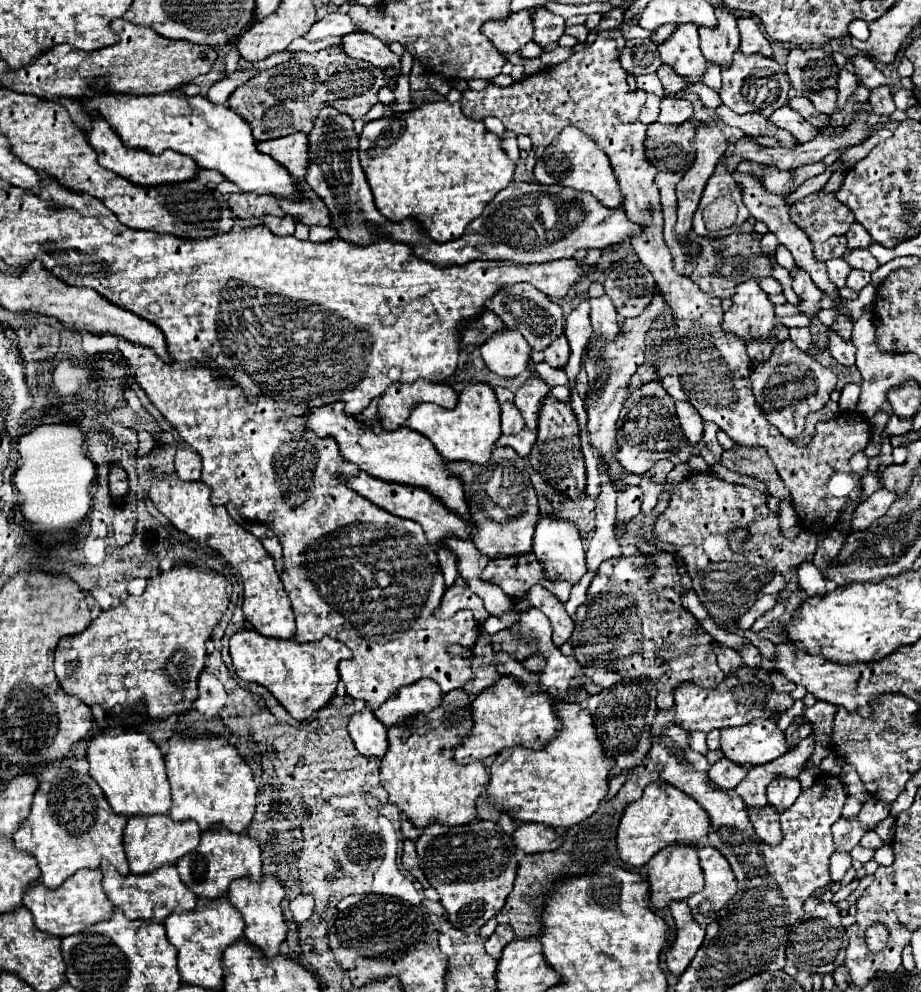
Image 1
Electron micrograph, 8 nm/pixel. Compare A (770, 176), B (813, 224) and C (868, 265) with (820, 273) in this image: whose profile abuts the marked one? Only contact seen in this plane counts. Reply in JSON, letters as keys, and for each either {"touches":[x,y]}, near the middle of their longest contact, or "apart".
{"A":{"touches":[770,190]},"B":{"touches":[805,234]},"C":"apart"}

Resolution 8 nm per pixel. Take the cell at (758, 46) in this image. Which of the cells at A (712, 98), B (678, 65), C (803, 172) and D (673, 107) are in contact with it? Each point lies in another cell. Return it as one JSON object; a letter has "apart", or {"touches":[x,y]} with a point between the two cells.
{"A":"apart","B":"apart","C":"apart","D":"apart"}

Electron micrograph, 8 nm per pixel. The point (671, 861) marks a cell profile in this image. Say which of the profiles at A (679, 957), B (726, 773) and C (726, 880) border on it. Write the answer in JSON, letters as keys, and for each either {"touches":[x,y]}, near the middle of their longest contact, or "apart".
{"A":{"touches":[676,900]},"B":"apart","C":{"touches":[702,873]}}

